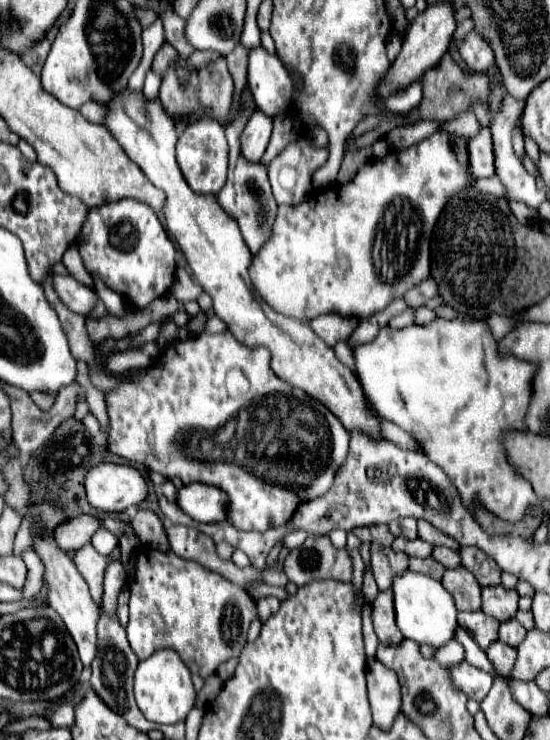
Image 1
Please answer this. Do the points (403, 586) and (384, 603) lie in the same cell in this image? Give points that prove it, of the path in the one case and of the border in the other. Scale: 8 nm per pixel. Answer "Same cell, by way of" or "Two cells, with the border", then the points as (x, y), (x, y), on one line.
Two cells, with the border (391, 589), (394, 592), (394, 609), (396, 623), (398, 624), (400, 631), (402, 632), (403, 638)

